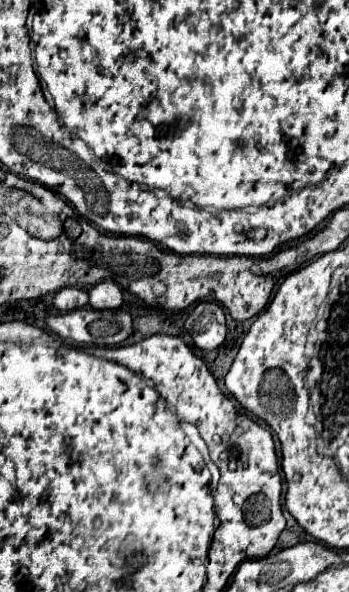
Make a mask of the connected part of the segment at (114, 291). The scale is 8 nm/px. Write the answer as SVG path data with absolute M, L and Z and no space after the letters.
M102 281L94 285L88 295L90 295L88 305L98 311L104 311L104 309L116 311L122 305L122 291L118 285L114 285L114 281Z

